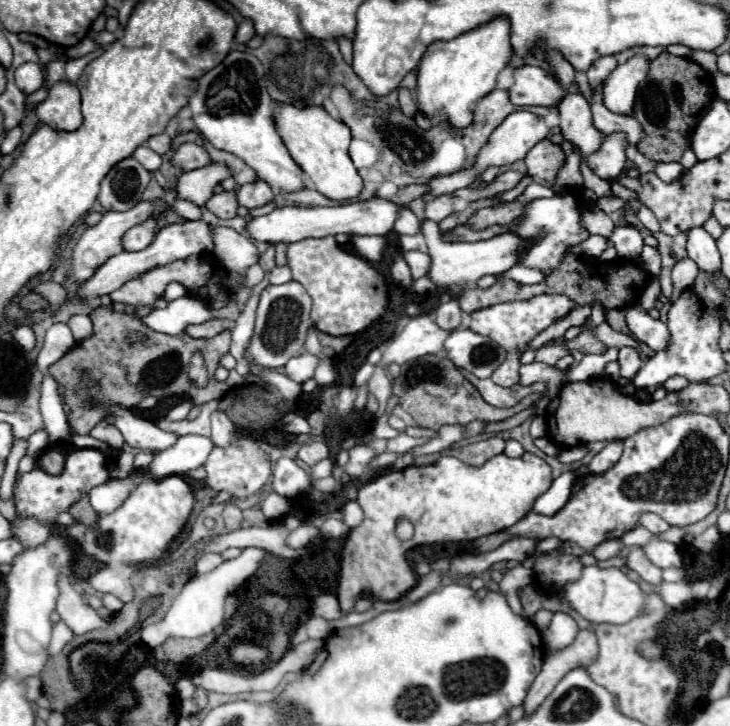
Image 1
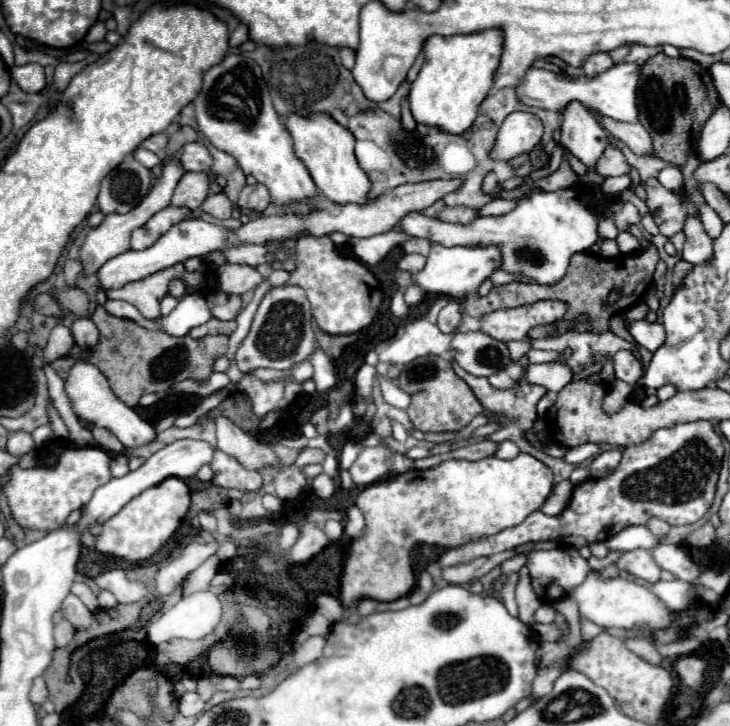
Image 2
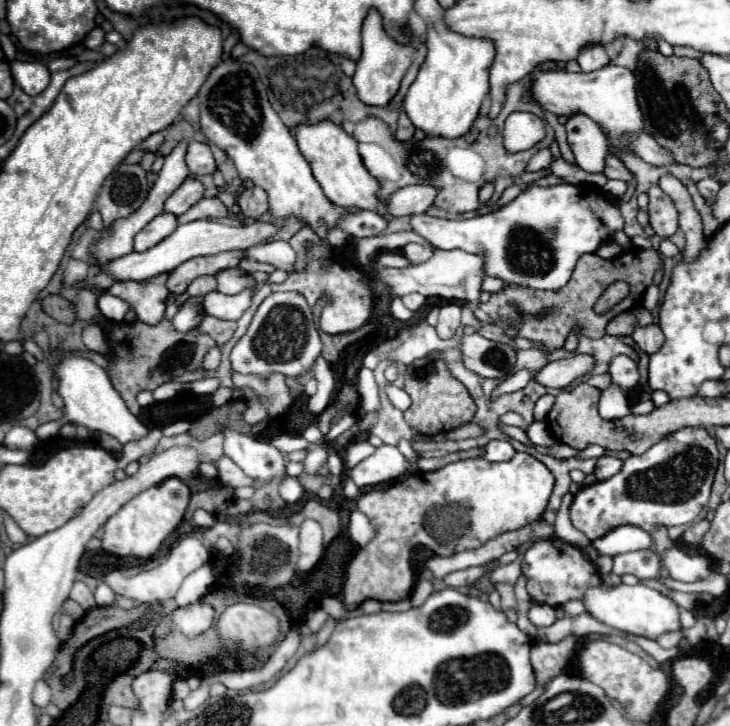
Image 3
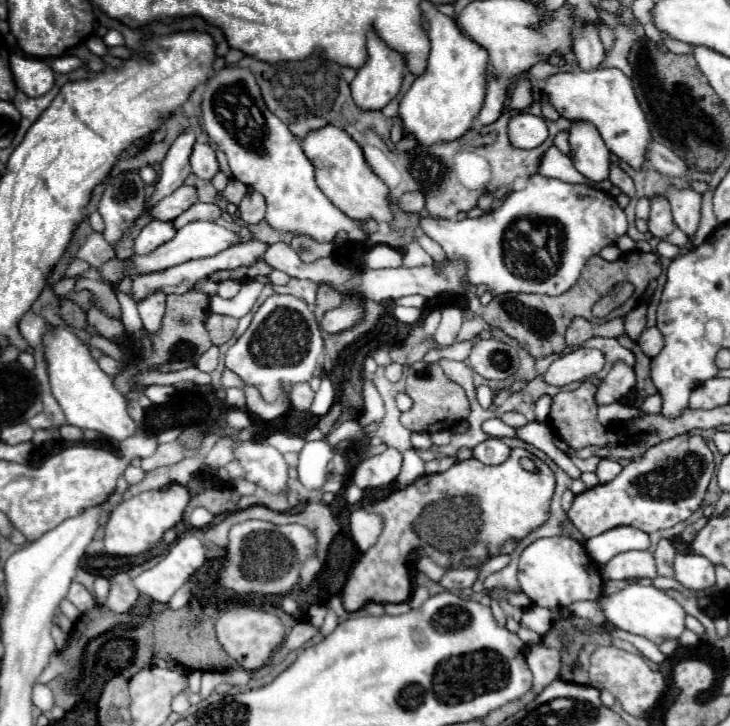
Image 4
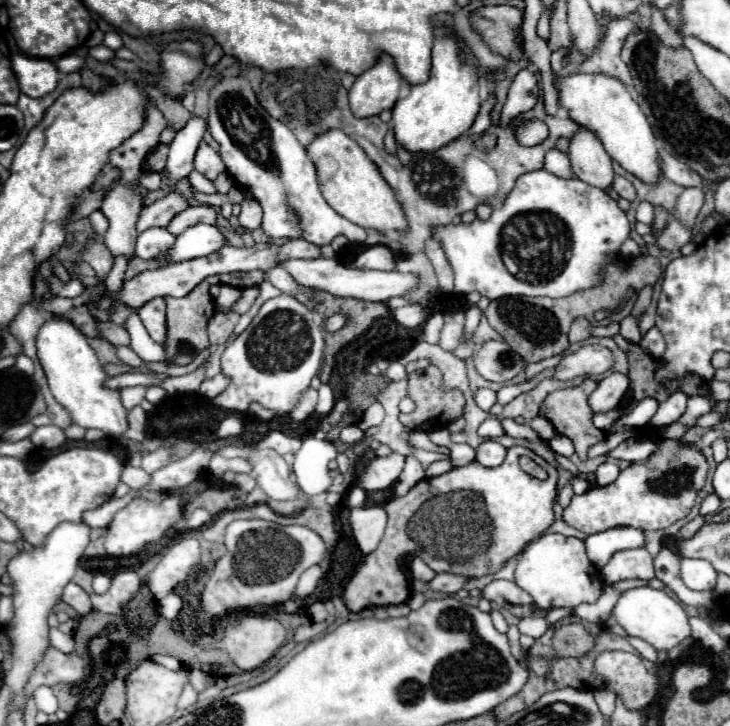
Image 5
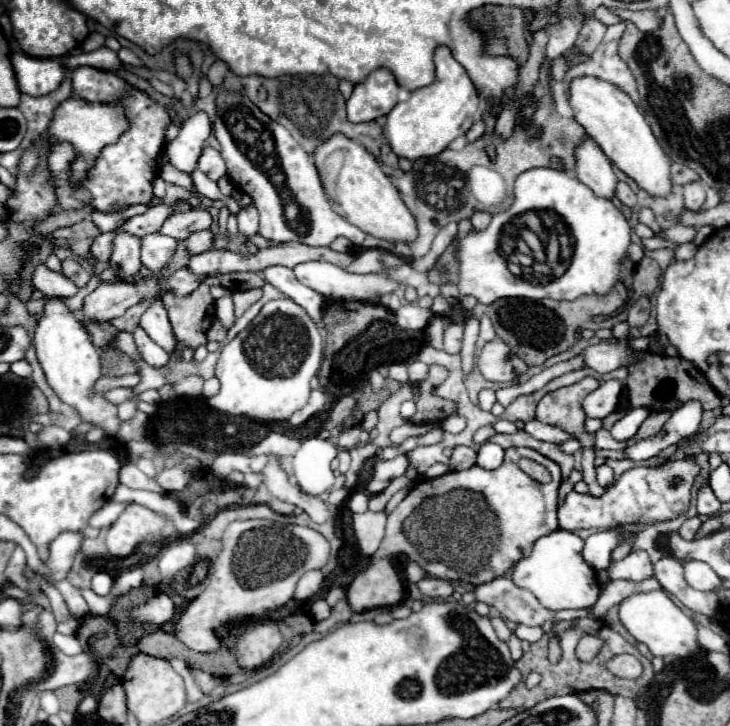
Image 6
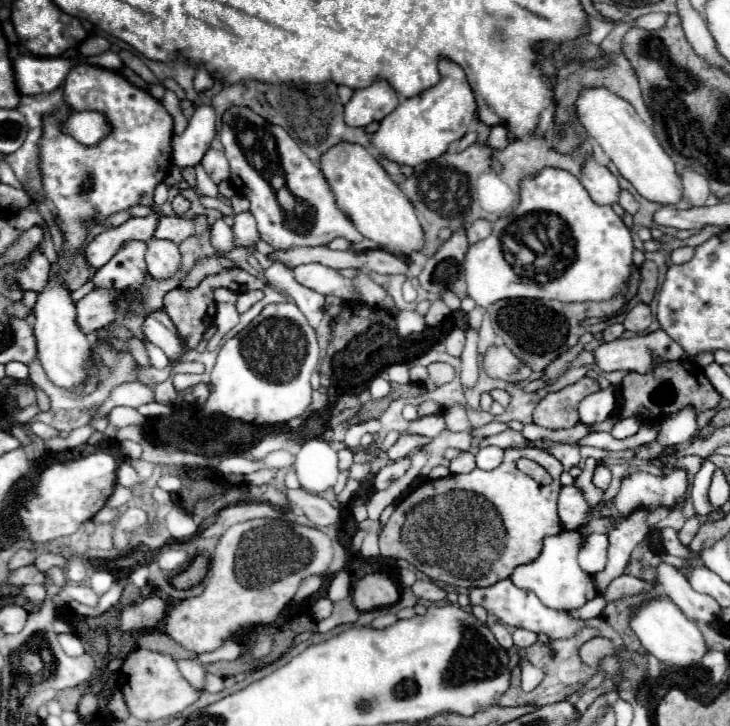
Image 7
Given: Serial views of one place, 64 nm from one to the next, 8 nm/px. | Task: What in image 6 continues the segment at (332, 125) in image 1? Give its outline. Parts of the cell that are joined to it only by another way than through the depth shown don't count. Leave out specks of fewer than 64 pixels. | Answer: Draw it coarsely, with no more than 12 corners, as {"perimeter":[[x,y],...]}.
{"perimeter":[[344,134],[314,162],[336,214],[382,240],[416,238],[412,212]]}

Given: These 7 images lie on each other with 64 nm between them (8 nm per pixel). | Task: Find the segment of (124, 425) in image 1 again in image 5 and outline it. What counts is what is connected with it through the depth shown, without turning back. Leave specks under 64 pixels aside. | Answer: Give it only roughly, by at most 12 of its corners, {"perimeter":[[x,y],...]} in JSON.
{"perimeter":[[48,320],[38,358],[74,424],[128,430],[120,390],[70,320]]}

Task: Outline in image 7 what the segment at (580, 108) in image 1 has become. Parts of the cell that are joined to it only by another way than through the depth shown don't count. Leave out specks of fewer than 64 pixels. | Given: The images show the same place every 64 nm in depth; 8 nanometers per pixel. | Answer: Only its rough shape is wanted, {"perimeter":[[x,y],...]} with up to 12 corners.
{"perimeter":[[594,154],[582,164],[582,186],[596,204],[618,202],[618,178]]}

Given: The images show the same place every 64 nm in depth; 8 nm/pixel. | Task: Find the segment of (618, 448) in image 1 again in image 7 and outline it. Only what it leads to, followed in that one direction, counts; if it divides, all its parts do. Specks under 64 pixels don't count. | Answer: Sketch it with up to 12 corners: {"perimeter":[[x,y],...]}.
{"perimeter":[[598,464],[594,484],[606,490],[612,480],[610,470]]}

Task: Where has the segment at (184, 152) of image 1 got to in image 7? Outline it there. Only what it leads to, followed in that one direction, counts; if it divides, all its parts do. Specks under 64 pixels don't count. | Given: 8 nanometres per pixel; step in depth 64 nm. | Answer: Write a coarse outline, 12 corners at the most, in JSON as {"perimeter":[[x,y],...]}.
{"perimeter":[[208,148],[200,164],[216,184],[230,176],[224,152]]}

